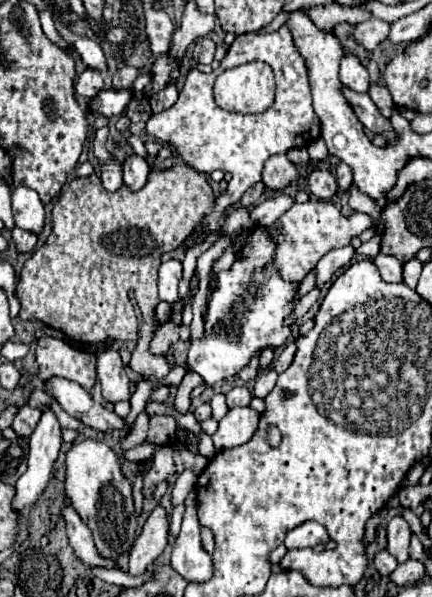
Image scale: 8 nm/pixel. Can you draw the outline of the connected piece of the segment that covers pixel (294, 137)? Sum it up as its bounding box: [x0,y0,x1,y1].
[146,25,320,241]

